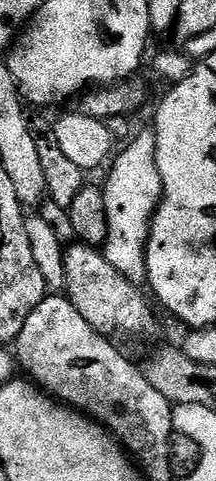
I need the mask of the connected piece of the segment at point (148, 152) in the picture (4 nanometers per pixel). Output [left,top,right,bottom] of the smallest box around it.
[101,131,163,286]

